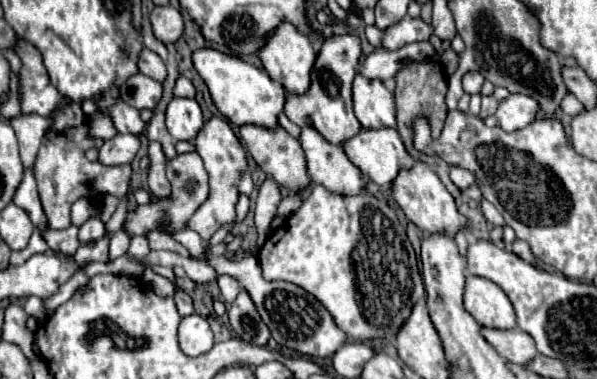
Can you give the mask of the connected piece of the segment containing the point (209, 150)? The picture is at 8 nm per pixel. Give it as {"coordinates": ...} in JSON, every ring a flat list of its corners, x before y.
{"coordinates":[[212,116,208,122,204,122,202,130,194,138,194,146,196,146,198,154,202,156,204,166,206,166,208,176,210,176,210,196,196,210,196,214,190,218,190,222,186,222,186,228,198,232,204,242,210,242,210,236,224,222,232,222,234,216,236,216,236,212,234,212,234,206,236,206,236,200,238,200,236,184,238,184,240,174,248,168,248,164,246,164,246,152,244,152,240,140,236,138,236,134,228,126,228,122,224,122,218,116]]}

